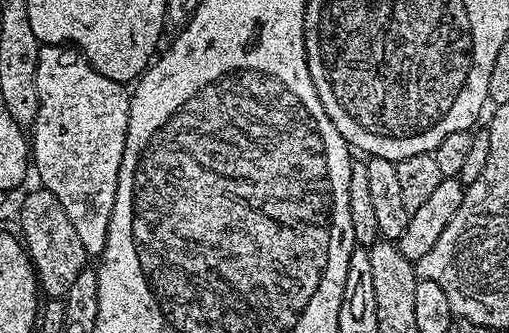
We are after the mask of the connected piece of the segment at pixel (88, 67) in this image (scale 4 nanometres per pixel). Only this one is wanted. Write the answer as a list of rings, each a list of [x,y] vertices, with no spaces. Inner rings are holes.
[[[71,44],[41,45],[38,52],[38,116],[30,127],[30,158],[34,163],[34,174],[40,177],[39,185],[45,190],[54,192],[54,196],[58,196],[58,204],[62,204],[66,216],[70,216],[70,224],[74,224],[74,228],[90,256],[99,256],[106,248],[106,232],[110,228],[110,216],[114,212],[114,196],[118,192],[118,172],[122,164],[122,152],[126,148],[129,97],[130,94],[125,83],[115,82],[99,74],[75,46]]]

